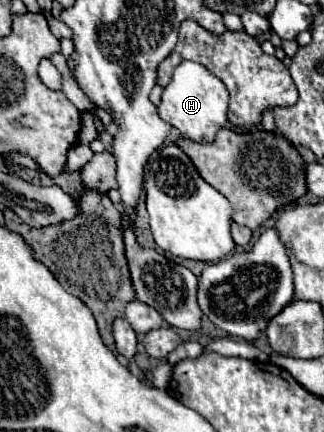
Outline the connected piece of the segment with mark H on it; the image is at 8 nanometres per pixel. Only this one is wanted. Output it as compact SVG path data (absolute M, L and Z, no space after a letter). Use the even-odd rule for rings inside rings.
M183 61L175 73L171 83L163 91L163 99L159 105L159 117L175 127L183 137L197 143L211 143L221 127L227 127L227 107L229 93L219 77L209 73L203 65L193 61Z

